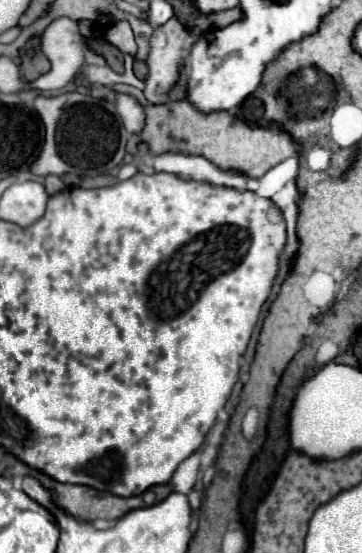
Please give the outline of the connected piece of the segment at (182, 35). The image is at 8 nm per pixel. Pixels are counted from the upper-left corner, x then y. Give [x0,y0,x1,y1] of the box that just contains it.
[143,17,191,103]

